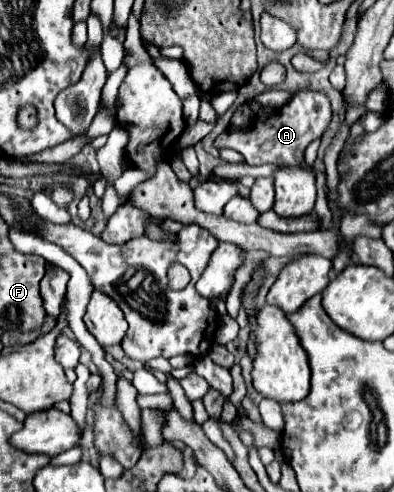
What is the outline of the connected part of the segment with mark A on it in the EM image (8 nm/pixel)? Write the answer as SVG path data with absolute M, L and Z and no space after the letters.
M304 90L298 92L286 106L278 108L276 112L270 112L268 118L252 118L246 126L234 128L228 126L216 140L214 146L220 148L232 148L240 152L250 166L260 166L260 164L280 164L280 166L300 166L304 162L304 150L306 146L320 138L324 130L330 124L330 102L326 94L322 92L312 92Z

